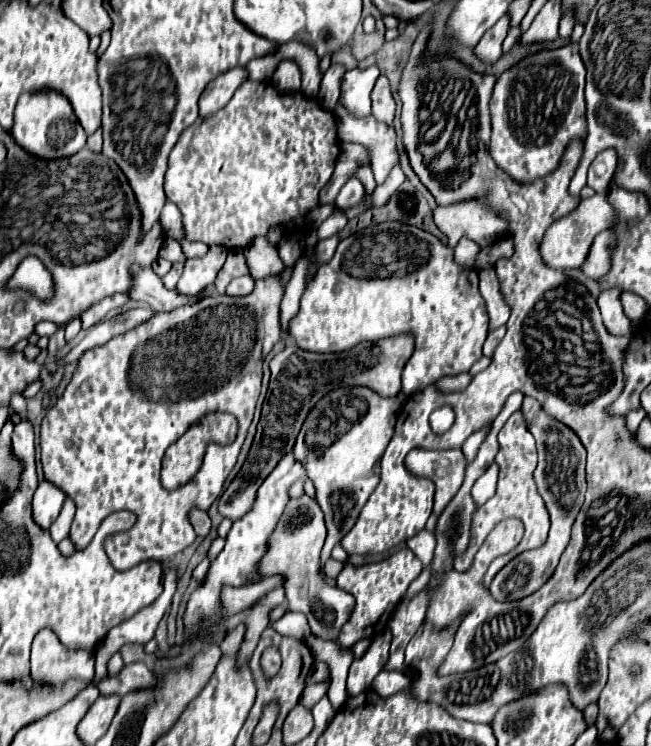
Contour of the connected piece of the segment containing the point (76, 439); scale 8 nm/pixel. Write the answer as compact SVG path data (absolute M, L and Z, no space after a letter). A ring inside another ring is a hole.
M279 277L261 279L247 297L215 295L195 305L179 307L171 313L157 313L151 323L127 331L119 339L107 343L107 347L95 347L87 351L77 371L67 385L65 393L57 399L55 407L47 409L41 423L41 463L45 481L57 485L77 505L77 513L69 531L69 539L75 551L81 551L97 533L101 521L115 511L131 511L137 515L135 525L107 539L105 551L117 571L127 571L141 561L163 561L181 553L195 541L195 531L189 525L187 511L191 507L209 509L221 495L223 483L237 463L241 445L247 437L247 429L253 421L255 403L261 389L261 365L271 347L281 339L279 331L279 305L283 299L283 287ZM223 411L239 419L239 433L231 445L209 443L203 463L195 477L187 484L167 491L161 487L159 471L163 453L185 427L199 421L205 413Z

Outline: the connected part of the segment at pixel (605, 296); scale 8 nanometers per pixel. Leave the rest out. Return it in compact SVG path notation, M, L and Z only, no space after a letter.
M611 287L611 289L603 289L599 293L599 309L603 315L603 323L607 327L607 331L615 333L615 335L629 335L631 333L631 321L625 317L623 307L621 307L621 295L623 291L619 287Z

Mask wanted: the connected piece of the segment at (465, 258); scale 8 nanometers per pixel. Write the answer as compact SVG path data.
M463 237L457 247L455 247L455 255L457 255L457 263L465 265L465 267L475 267L475 257L479 253L479 245L471 243L471 239Z

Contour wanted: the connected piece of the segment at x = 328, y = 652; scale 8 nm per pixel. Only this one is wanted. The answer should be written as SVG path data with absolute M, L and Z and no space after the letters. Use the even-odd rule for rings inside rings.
M311 634L306 640L306 644L311 650L315 660L328 664L331 675L331 687L329 687L329 701L335 711L343 707L347 699L345 691L345 681L347 681L347 671L349 665L353 663L353 655L349 649L337 645L335 641L327 641Z

